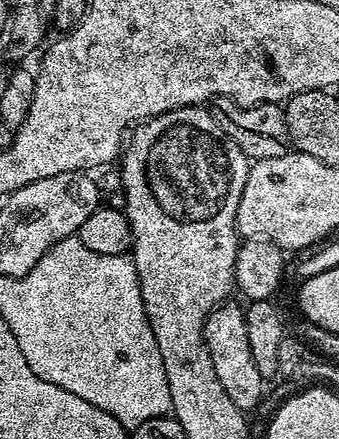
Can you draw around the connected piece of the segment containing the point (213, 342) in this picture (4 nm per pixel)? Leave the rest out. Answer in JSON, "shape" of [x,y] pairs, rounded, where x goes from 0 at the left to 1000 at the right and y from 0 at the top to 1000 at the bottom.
{"shape":[[[687,686],[655,688],[605,724],[605,784],[622,813],[622,831],[634,836],[634,859],[646,859],[646,877],[693,913],[708,936],[735,941],[770,909],[776,866],[764,841],[752,841],[752,818],[740,813],[740,786],[729,786],[729,740],[723,711]]]}

